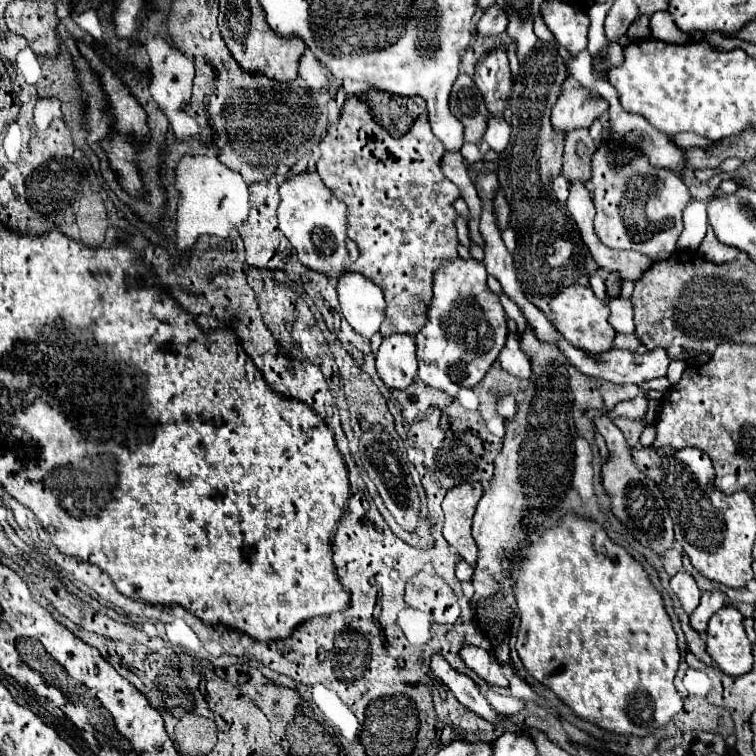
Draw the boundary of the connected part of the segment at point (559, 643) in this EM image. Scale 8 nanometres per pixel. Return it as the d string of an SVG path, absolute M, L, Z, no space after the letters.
M565 515L563 521L555 529L547 529L537 541L531 543L529 549L525 549L521 553L521 557L519 557L521 563L515 563L515 559L511 559L509 553L503 553L503 559L505 559L503 569L507 569L511 573L511 577L515 577L515 581L517 581L515 597L517 597L517 607L519 607L519 615L521 615L521 627L519 627L519 637L517 637L519 659L521 659L525 671L535 681L539 681L549 691L553 691L577 717L597 725L599 729L605 729L605 731L611 731L611 733L617 733L617 735L647 737L647 735L655 733L659 727L667 725L683 709L681 695L677 693L677 689L673 685L677 665L679 665L677 637L675 637L671 619L669 619L669 615L667 615L667 611L663 607L663 599L657 593L657 589L651 585L651 581L647 579L647 573L643 571L643 567L623 547L613 543L605 535L601 525L591 523L587 519L581 519L581 517Z

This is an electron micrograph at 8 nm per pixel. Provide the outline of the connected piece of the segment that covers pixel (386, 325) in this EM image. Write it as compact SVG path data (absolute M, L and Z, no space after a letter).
M349 95L347 101L345 101L345 107L341 111L341 119L331 125L321 141L321 159L317 161L317 173L319 177L323 179L325 187L331 189L331 193L341 199L345 205L347 205L347 235L349 239L353 239L357 245L359 245L359 259L355 263L351 263L347 267L347 273L361 273L363 277L367 277L369 281L373 281L377 287L383 289L383 295L385 295L385 303L387 303L387 309L385 309L385 321L383 321L383 327L381 327L381 335L383 337L389 337L393 333L407 333L407 335L417 335L421 331L421 327L425 325L427 321L427 313L429 313L429 305L431 305L431 299L433 299L433 293L431 293L431 287L433 287L433 277L437 271L443 269L445 261L447 259L457 259L457 231L455 231L455 209L453 209L453 201L459 197L459 189L455 183L451 183L439 169L439 159L441 155L445 153L445 147L443 143L439 143L439 139L435 139L435 135L431 133L431 127L429 127L429 121L427 121L427 115L421 115L417 117L417 121L413 123L413 127L399 139L393 139L381 125L377 125L371 115L369 115L369 107L361 101L357 101L355 95Z

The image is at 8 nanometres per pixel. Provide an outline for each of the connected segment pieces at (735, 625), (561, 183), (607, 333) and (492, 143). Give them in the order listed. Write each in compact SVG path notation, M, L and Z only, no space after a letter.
M723 607L709 619L707 653L725 675L745 675L751 671L751 643L743 627L743 615L735 607Z
M559 175L559 177L553 181L553 191L555 191L557 199L561 201L561 205L565 205L567 195L569 195L569 183L567 183L567 179L565 179L563 175Z
M573 283L569 287L565 287L561 293L553 295L551 303L551 313L549 313L549 321L551 325L575 347L597 355L603 351L609 351L613 347L613 337L615 337L615 329L607 323L609 317L609 307L605 305L605 301L597 299L593 295L593 291L589 287L581 287L579 283Z
M489 119L487 129L483 133L483 141L487 141L489 147L499 153L509 143L509 131L511 131L511 127L505 119Z

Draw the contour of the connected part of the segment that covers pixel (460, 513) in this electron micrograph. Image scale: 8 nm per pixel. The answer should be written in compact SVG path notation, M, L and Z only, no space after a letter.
M463 483L457 487L451 487L443 499L443 513L445 513L445 525L443 525L443 537L455 551L469 563L475 565L477 561L477 543L471 535L471 523L475 515L475 507L481 499L481 485Z

